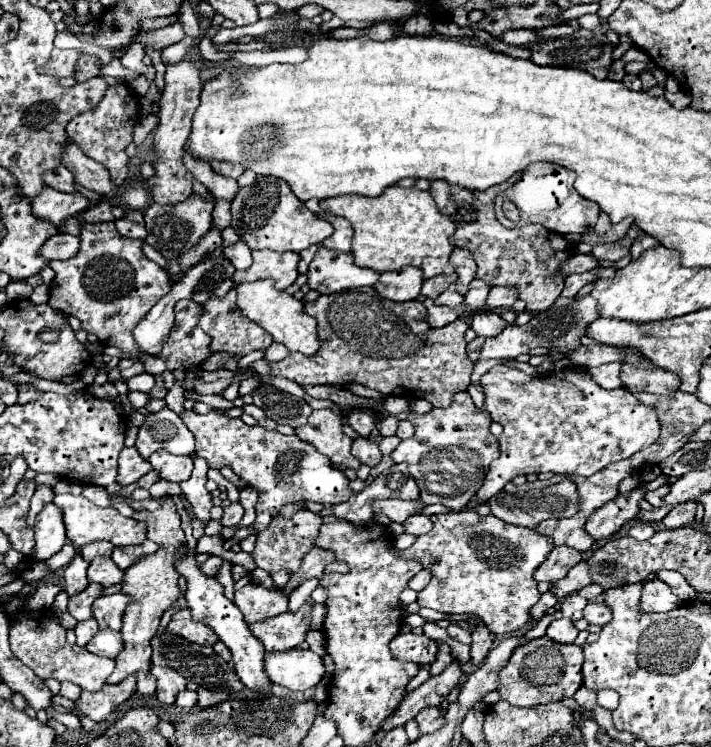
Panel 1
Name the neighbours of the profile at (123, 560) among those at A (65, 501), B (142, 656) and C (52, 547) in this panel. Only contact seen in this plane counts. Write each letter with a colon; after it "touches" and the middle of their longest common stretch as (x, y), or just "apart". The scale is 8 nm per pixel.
A: touches (130, 544)
B: touches (147, 555)
C: apart

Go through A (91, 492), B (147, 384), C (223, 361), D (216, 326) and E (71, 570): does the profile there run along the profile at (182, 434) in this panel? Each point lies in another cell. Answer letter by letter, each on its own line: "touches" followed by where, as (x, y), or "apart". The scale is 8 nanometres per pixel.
A: apart
B: apart
C: apart
D: apart
E: apart

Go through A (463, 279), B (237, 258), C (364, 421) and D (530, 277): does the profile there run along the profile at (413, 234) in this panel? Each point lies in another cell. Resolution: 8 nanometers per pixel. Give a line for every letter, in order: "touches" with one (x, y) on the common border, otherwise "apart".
A: touches (450, 262)
B: apart
C: apart
D: touches (446, 215)

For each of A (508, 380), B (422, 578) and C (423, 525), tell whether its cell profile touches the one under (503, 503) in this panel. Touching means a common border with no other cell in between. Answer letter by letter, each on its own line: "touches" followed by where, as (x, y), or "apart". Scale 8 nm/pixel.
A: touches (494, 496)
B: apart
C: apart

